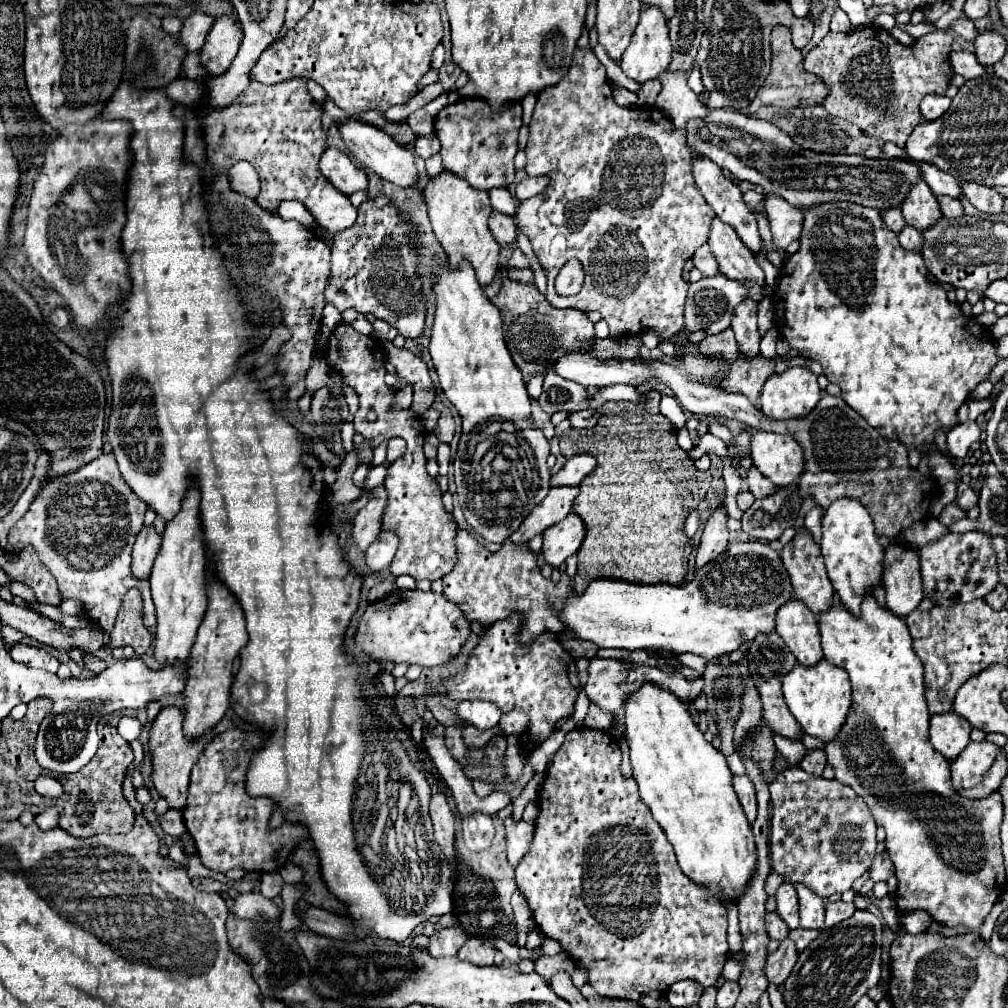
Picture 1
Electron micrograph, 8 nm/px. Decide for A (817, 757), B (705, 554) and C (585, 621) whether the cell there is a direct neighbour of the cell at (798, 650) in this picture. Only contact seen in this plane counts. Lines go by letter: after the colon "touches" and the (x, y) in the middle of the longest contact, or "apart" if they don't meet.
A: apart
B: apart
C: touches (778, 609)

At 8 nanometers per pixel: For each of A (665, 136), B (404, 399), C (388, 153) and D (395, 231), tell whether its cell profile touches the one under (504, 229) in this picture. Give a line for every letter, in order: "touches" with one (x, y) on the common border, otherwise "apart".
A: touches (515, 225)
B: apart
C: apart
D: apart

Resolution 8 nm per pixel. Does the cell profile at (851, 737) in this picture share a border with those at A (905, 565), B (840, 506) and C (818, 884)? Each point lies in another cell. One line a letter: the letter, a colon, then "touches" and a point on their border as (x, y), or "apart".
A: touches (894, 613)
B: touches (849, 610)
C: touches (860, 796)

